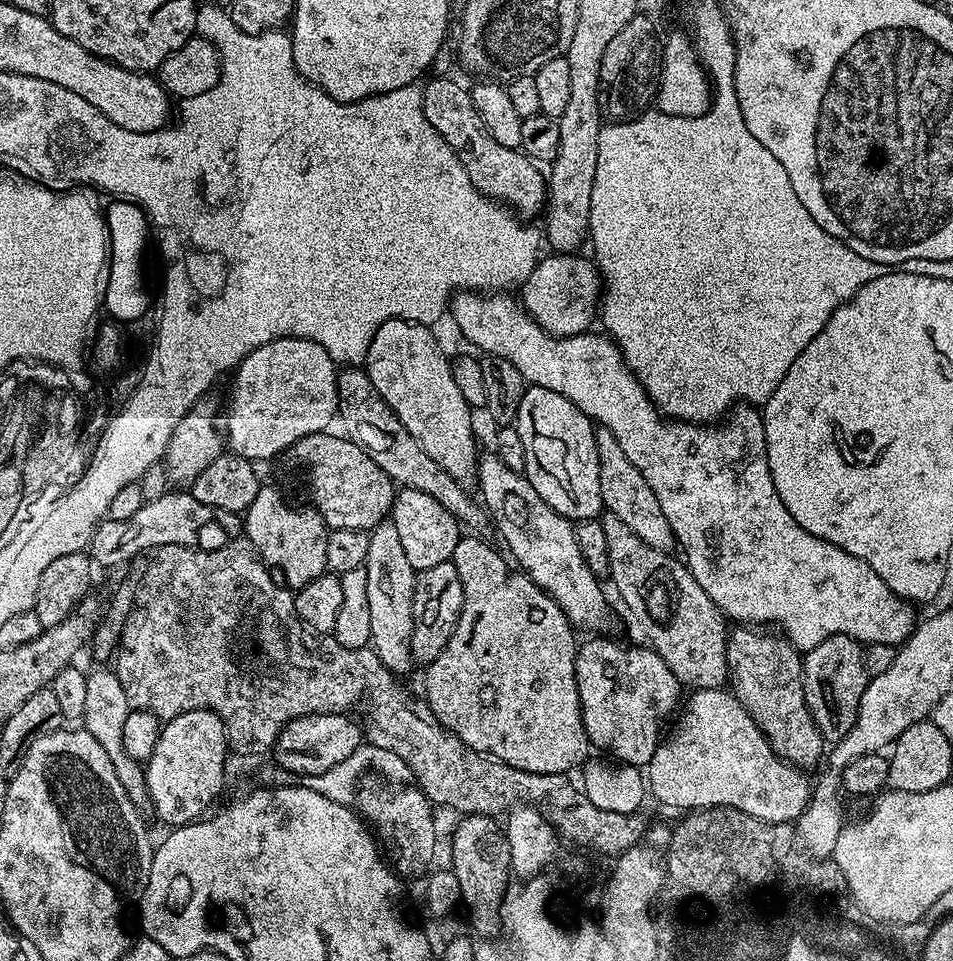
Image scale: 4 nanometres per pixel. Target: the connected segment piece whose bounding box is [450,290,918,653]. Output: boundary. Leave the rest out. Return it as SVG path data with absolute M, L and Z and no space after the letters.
M457 291L450 301L451 316L453 322L456 323L457 330L474 347L481 348L481 353L484 356L506 358L506 362L512 363L517 368L518 374L522 374L525 385L537 384L546 390L554 390L554 394L562 394L562 398L574 402L574 406L578 406L578 410L582 410L582 414L586 414L599 427L610 430L611 434L614 434L619 445L622 446L623 453L641 471L642 477L646 478L646 482L650 484L650 490L654 490L654 498L658 498L658 506L662 506L662 514L666 514L666 522L670 522L670 530L674 530L679 551L684 551L682 556L688 565L690 574L694 574L694 582L698 582L698 586L702 586L702 590L706 590L706 594L710 594L710 602L714 602L714 606L718 606L718 610L723 612L729 621L740 626L775 626L782 633L784 639L790 641L795 648L800 649L801 653L809 652L814 646L826 642L826 638L835 636L849 636L860 641L864 646L870 644L899 646L912 635L913 629L918 624L918 617L916 618L912 613L913 605L909 601L896 596L894 590L890 590L890 586L886 586L886 582L882 582L882 578L878 578L876 571L866 562L862 562L862 558L854 558L854 554L846 554L846 550L810 534L810 530L802 530L802 526L798 526L798 522L794 522L794 518L790 518L790 510L786 510L782 498L778 498L778 490L774 490L774 478L770 474L770 462L768 461L768 443L764 433L764 417L759 407L743 402L737 403L727 413L723 422L673 422L671 419L662 418L660 409L649 398L648 391L640 384L640 379L628 369L628 363L624 361L620 347L607 335L595 336L595 331L589 330L580 336L552 336L546 330L542 330L542 326L538 326L538 322L534 322L534 318L530 318L530 314L524 309L523 304L512 294Z

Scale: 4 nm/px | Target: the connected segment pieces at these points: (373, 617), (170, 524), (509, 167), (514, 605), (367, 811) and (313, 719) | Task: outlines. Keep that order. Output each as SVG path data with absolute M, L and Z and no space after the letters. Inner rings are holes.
M384 521L369 532L370 543L366 554L364 569L366 570L366 594L370 603L371 645L376 650L382 663L395 676L402 676L414 666L410 638L413 634L413 594L416 593L417 572L410 565L407 555L403 552L402 542L399 540L398 530L390 521Z
M169 490L162 498L144 501L142 510L137 510L130 518L101 520L92 531L87 551L99 567L101 564L104 568L112 568L115 564L124 566L135 555L147 553L167 544L195 548L200 531L211 522L212 516L214 517L214 509L198 502L198 498L194 498L191 491Z
M447 75L437 76L430 79L429 84L423 85L422 110L426 114L426 122L430 122L430 126L434 126L434 130L438 130L438 134L442 134L442 138L450 146L450 150L454 150L454 154L458 154L458 162L462 162L466 174L470 174L470 182L474 182L474 186L483 196L488 196L507 206L521 217L528 218L527 216L536 215L539 217L545 211L548 194L545 173L543 171L540 173L536 169L539 167L534 161L529 156L525 156L519 148L502 146L494 139L490 130L486 130L482 118L478 118L478 110L474 110L471 91L452 79Z
M461 535L458 546L454 546L451 561L454 570L458 570L458 578L462 582L462 590L464 591L462 614L458 614L454 634L450 634L450 642L446 642L442 654L438 654L438 658L434 658L434 662L427 665L425 672L428 673L424 676L423 699L426 701L429 710L436 715L438 723L446 726L458 738L462 738L462 742L466 742L466 746L483 752L485 756L491 756L494 760L501 760L504 764L509 764L511 768L517 768L530 774L558 774L563 776L571 773L571 768L579 769L590 756L590 745L586 734L586 726L582 722L578 682L576 681L577 633L574 631L571 622L566 618L566 614L562 614L562 610L552 601L548 593L543 592L525 572L517 570L507 559L504 561L486 541L479 540L476 536L479 535Z
M363 777L357 789L356 806L359 813L373 828L383 849L390 850L389 863L399 875L420 873L436 850L436 822L431 801L414 786L395 786L379 777L370 777Z
M329 712L327 716L303 716L297 720L292 720L286 727L280 731L274 745L276 752L275 763L287 771L295 772L297 777L320 775L330 770L340 762L345 762L346 758L353 754L362 743L362 728L359 723L351 720L351 715L338 712Z

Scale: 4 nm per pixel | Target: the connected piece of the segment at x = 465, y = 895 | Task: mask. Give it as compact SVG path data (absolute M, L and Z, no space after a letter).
M465 815L452 832L452 864L450 870L458 878L463 907L468 907L472 928L480 938L501 935L500 907L513 879L510 846L503 827L491 816Z

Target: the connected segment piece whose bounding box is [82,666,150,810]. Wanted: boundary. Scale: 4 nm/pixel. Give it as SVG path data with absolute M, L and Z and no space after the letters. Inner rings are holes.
M104 666L97 668L100 668L97 672L89 671L87 673L86 710L82 717L83 731L89 732L94 738L94 742L98 742L98 746L102 746L102 750L106 750L106 758L110 758L110 762L114 762L114 774L118 774L118 782L122 782L126 794L134 801L137 808L147 809L150 801L144 777L145 765L128 753L122 738L122 726L126 726L126 718L130 711L126 690L122 690L122 682L116 677L115 671L108 669L107 672L104 669L107 667Z

